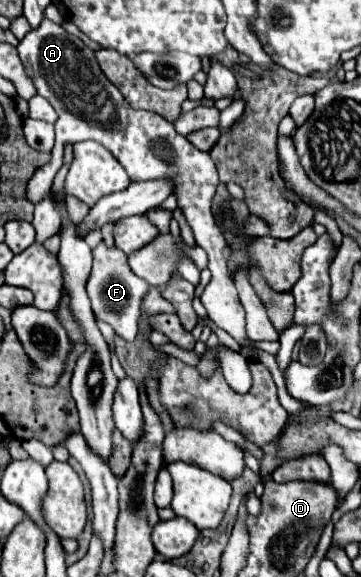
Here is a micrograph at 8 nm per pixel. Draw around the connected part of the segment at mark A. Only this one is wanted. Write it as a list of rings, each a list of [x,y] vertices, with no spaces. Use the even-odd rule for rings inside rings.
[[[42,20],[40,28],[30,30],[18,44],[18,54],[24,64],[26,74],[34,82],[40,96],[44,96],[56,110],[56,144],[52,148],[52,158],[48,164],[38,168],[26,184],[26,196],[32,204],[38,204],[44,194],[50,190],[56,172],[62,166],[62,148],[66,142],[74,144],[78,140],[96,140],[104,148],[108,148],[114,158],[122,164],[126,174],[132,180],[150,180],[160,176],[174,176],[178,194],[178,206],[182,208],[194,238],[200,248],[208,254],[208,268],[212,272],[210,284],[204,288],[200,300],[208,312],[208,318],[214,320],[216,326],[226,330],[236,338],[240,346],[248,346],[248,338],[244,332],[244,312],[242,302],[238,300],[238,292],[228,272],[228,256],[232,256],[232,248],[222,236],[216,220],[210,212],[210,204],[218,186],[218,170],[208,152],[194,148],[186,138],[178,136],[172,122],[162,118],[160,114],[134,110],[126,104],[126,98],[118,88],[102,74],[98,62],[92,66],[92,50],[80,40],[70,36],[60,24]]]

